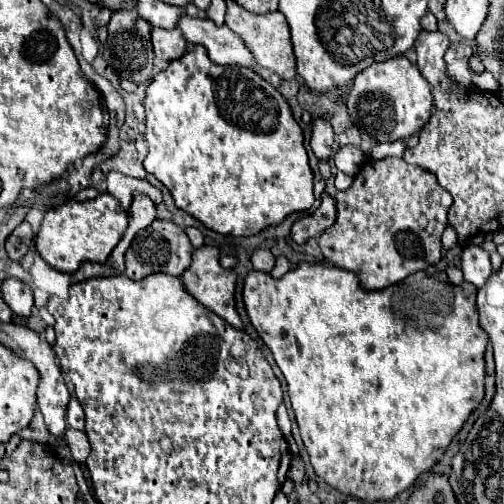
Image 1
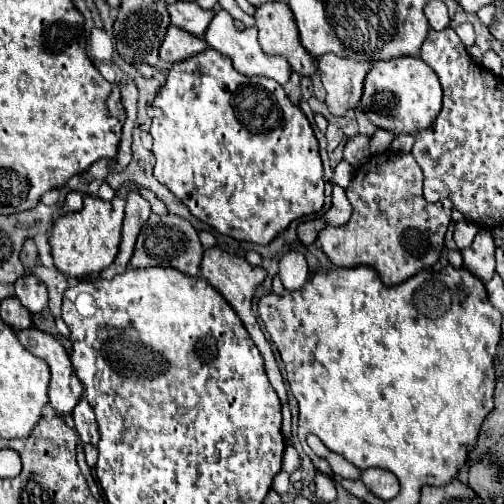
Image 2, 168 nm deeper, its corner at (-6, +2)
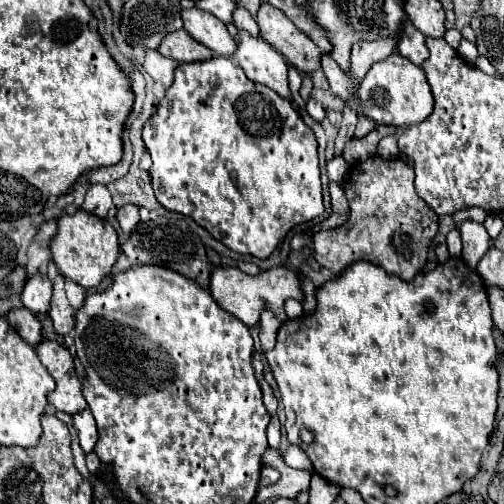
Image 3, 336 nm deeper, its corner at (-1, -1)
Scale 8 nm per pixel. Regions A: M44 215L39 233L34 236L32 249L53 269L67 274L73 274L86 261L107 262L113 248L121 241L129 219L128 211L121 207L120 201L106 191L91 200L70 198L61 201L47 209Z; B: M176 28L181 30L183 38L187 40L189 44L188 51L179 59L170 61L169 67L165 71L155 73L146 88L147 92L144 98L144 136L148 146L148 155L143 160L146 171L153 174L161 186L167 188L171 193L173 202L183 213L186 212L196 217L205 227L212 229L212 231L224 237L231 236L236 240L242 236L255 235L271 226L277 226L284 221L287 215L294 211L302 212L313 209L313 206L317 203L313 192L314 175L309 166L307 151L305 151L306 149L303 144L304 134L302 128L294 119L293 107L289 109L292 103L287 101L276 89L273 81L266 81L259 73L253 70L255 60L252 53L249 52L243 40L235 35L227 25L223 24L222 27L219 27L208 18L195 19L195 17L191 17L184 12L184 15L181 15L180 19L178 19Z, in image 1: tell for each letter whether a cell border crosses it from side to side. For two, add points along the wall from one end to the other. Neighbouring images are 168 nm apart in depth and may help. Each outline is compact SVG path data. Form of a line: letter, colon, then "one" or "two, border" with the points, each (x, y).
A: one
B: two, border (189, 46), (200, 44), (217, 65), (236, 64), (252, 67)

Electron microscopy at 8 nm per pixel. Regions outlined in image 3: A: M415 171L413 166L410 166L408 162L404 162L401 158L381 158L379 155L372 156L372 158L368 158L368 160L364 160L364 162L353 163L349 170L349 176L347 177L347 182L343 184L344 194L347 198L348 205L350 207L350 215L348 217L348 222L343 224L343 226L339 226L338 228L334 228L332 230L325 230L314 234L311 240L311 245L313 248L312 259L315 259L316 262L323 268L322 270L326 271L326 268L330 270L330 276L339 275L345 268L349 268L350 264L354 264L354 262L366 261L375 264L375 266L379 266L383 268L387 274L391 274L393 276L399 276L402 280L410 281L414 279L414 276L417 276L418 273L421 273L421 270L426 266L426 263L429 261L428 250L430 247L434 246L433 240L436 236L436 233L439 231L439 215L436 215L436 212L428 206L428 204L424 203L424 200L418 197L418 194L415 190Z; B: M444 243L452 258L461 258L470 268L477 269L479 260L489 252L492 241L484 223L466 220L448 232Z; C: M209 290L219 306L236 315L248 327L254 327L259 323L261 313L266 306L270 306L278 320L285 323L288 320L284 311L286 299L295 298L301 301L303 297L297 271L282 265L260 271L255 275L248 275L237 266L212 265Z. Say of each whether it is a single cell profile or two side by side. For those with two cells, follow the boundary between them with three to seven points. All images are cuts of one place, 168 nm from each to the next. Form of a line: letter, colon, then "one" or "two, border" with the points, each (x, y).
A: one
B: two, border (458, 227), (462, 247), (461, 257)
C: one

